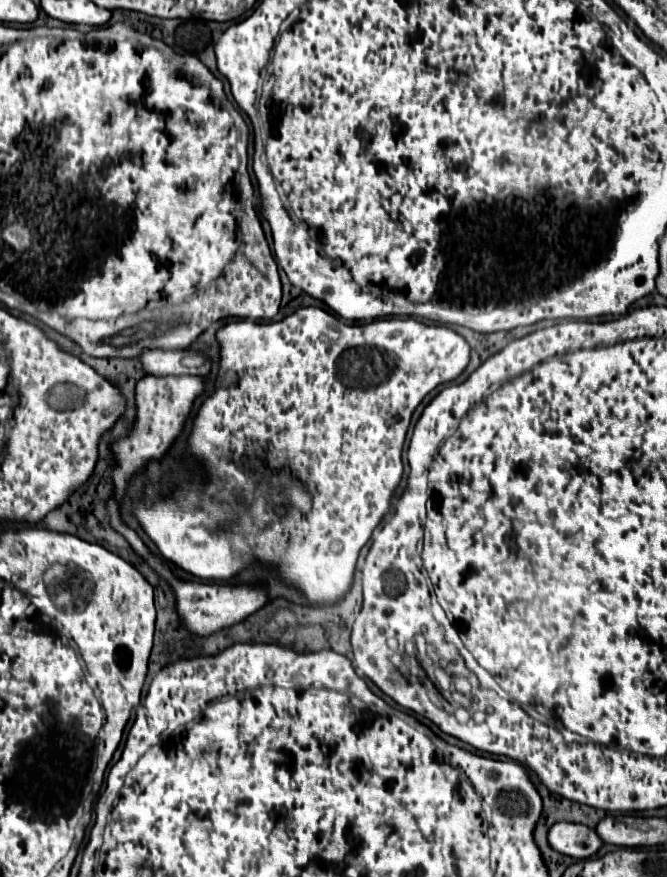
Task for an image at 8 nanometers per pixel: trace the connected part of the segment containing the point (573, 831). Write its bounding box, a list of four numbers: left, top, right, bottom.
[548,822,604,860]

